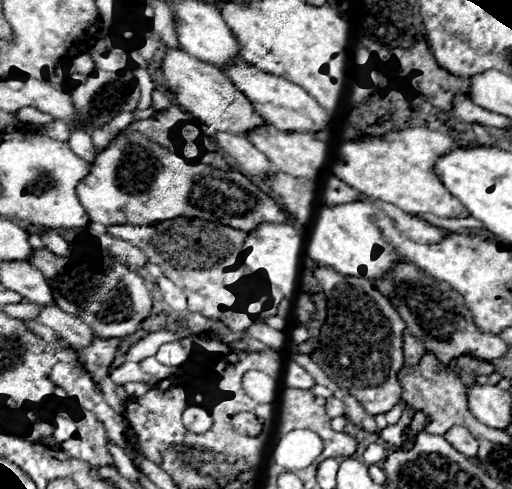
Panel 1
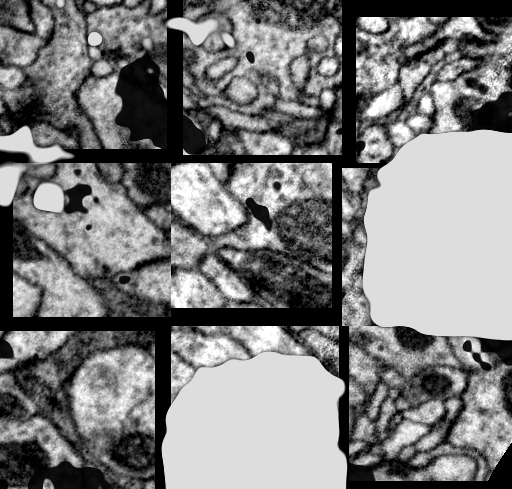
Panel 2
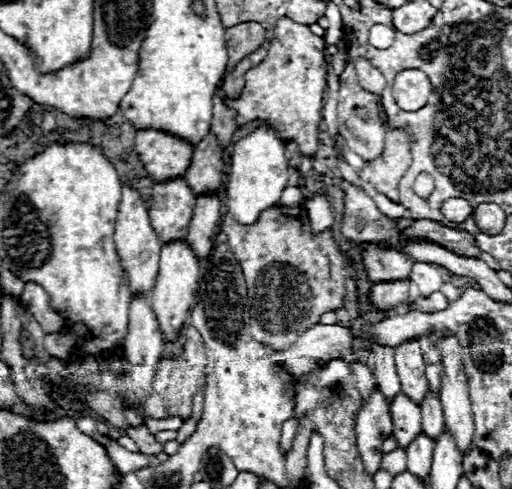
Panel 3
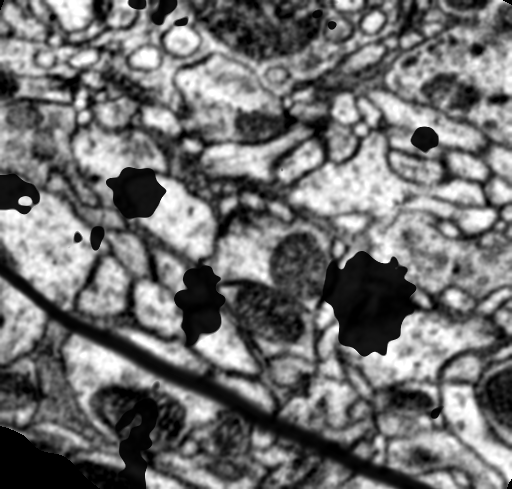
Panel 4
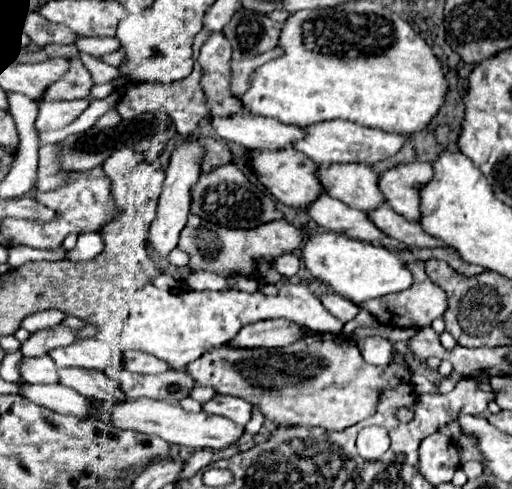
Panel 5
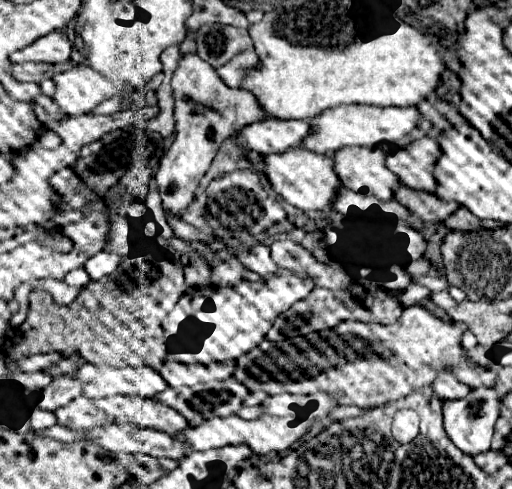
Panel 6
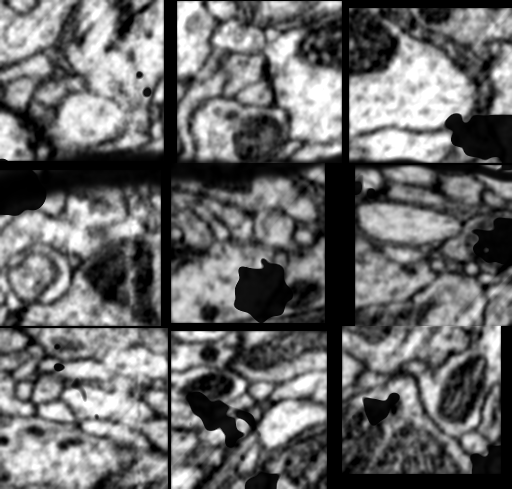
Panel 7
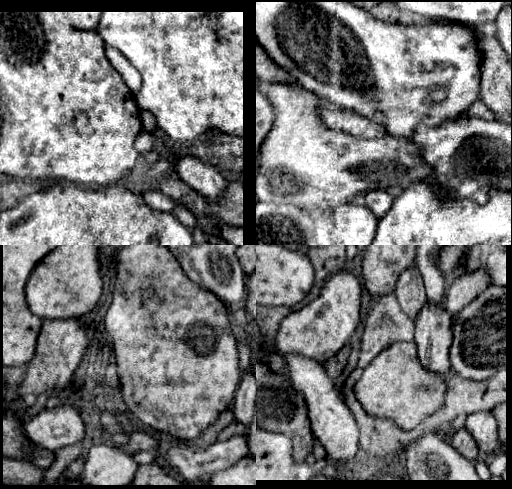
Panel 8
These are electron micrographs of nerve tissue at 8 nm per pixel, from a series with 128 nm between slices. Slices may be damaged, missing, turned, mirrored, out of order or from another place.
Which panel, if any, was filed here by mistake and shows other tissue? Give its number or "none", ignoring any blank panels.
8

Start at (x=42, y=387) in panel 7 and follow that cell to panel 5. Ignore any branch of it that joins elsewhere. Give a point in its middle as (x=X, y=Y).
(x=40, y=343)

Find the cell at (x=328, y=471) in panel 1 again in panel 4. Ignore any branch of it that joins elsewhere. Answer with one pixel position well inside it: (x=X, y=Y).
(x=119, y=5)

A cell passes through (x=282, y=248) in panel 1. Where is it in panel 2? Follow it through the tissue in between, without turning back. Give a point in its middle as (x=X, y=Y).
(x=201, y=201)

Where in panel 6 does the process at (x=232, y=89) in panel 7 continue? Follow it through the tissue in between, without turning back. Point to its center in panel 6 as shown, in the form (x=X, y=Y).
(x=217, y=44)

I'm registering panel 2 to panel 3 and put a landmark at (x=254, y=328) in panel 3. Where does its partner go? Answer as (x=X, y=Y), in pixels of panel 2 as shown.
(x=317, y=270)

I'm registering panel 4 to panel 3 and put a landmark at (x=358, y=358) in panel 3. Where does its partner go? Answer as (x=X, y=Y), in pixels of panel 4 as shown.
(x=398, y=216)

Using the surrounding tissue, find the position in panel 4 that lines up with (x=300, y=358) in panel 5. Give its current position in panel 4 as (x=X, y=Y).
(x=236, y=132)

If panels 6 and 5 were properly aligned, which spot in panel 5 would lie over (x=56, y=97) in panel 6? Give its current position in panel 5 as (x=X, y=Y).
(x=87, y=63)

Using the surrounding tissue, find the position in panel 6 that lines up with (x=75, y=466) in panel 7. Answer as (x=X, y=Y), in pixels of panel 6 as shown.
(x=78, y=481)

